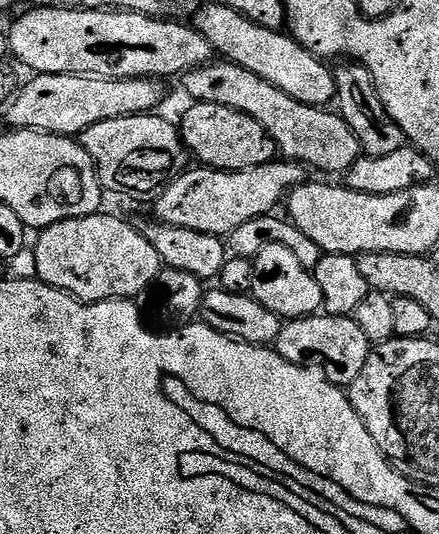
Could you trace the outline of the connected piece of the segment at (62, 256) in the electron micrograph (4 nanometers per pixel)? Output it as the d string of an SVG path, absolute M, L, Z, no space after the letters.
M106 212L64 219L41 230L34 245L37 280L87 303L134 299L149 285L151 288L164 268L160 255L156 255L156 247L148 243L141 228L133 229L128 222Z

